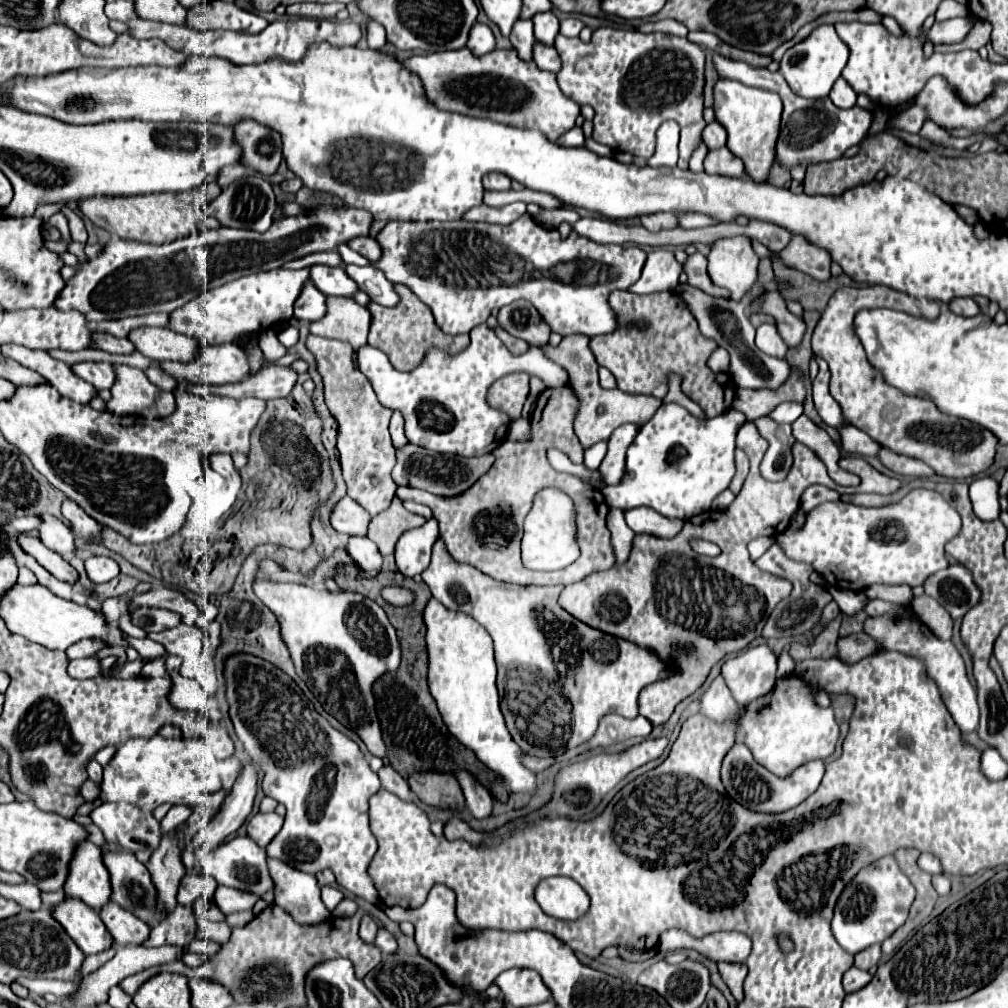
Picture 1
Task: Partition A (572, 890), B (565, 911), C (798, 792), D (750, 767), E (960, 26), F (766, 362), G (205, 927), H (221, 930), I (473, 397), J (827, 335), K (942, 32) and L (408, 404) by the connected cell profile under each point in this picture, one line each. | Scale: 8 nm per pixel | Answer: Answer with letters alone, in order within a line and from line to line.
A B
C D
E K
F
G H
I L
J

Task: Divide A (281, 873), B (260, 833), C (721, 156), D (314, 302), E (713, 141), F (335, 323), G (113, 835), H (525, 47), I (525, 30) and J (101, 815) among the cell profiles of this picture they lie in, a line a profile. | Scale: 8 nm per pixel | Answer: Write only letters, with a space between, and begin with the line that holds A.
A
B
C
D
E
F
G J
H I

